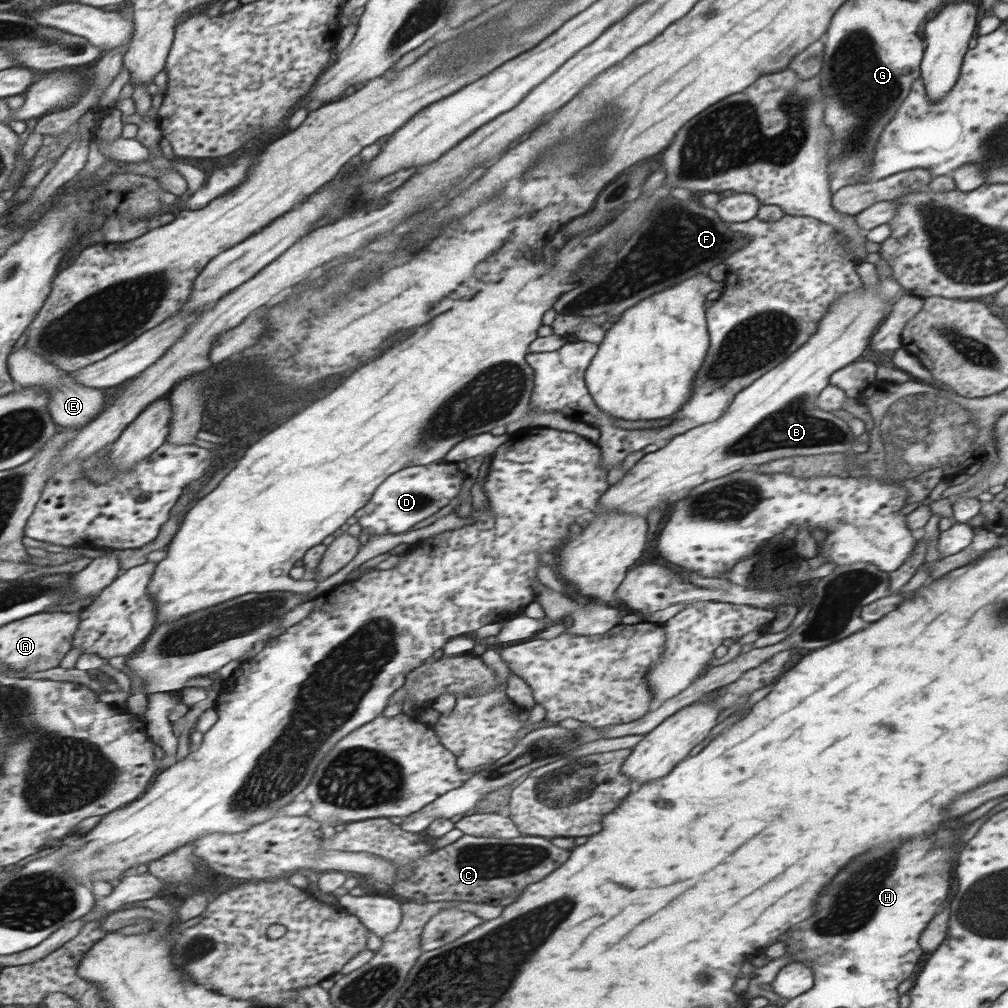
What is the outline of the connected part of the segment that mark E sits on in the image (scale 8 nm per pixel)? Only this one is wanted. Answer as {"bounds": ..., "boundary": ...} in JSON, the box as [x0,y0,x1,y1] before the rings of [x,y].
{"bounds":[8,345,108,428],"boundary":[[[26,345],[21,348],[13,349],[8,360],[9,372],[15,383],[23,388],[45,388],[52,395],[49,410],[53,421],[61,428],[82,428],[89,425],[108,407],[108,396],[101,390],[88,388],[78,384],[79,380],[73,378],[71,373],[66,372],[57,366],[47,362],[45,356],[35,354],[35,350],[27,348]]]}

